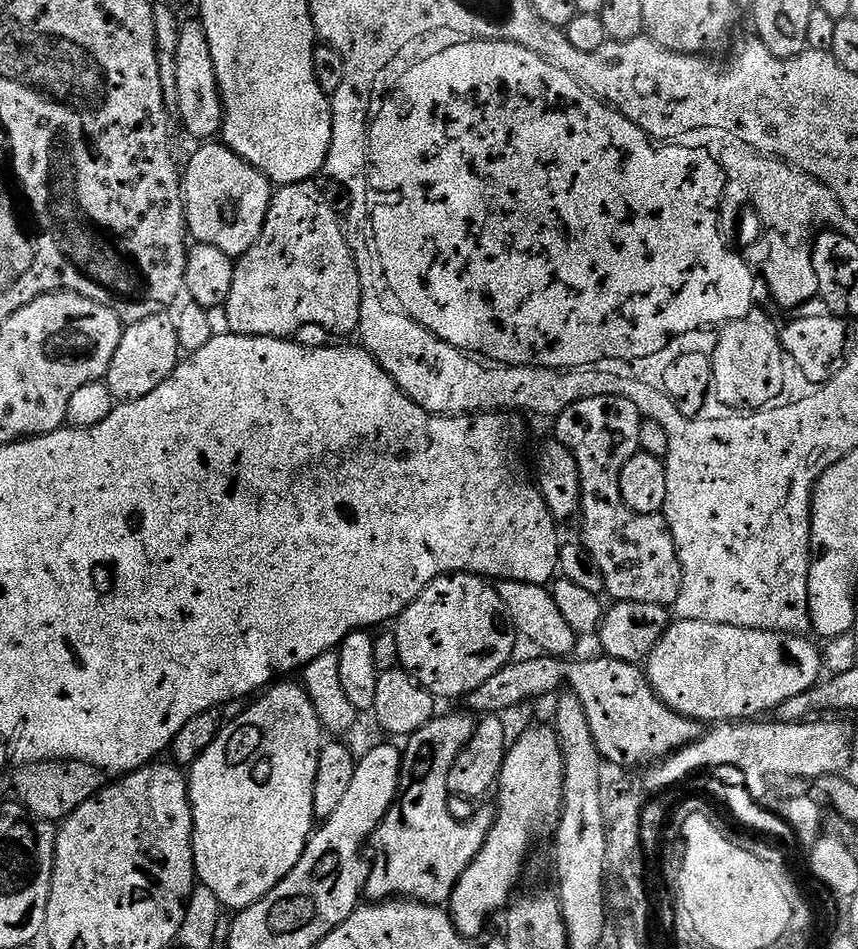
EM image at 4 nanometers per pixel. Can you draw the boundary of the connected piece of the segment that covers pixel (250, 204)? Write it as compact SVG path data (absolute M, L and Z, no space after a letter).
M208 142L205 148L200 148L192 157L188 160L188 169L185 167L182 172L182 199L184 202L184 218L186 221L186 232L189 237L192 236L197 240L197 245L207 246L208 245L208 232L214 232L214 222L208 222L208 220L198 220L198 202L212 202L214 206L214 170L226 170L222 174L222 190L224 192L232 192L232 196L236 198L236 194L240 194L240 200L244 198L244 216L252 218L252 224L254 226L259 226L263 229L264 221L268 218L269 203L265 202L264 195L267 194L270 186L270 181L268 177L263 176L259 170L253 168L252 165L246 163L244 159L237 156L231 148L225 146L223 143L217 142L217 144L212 144L216 142Z

